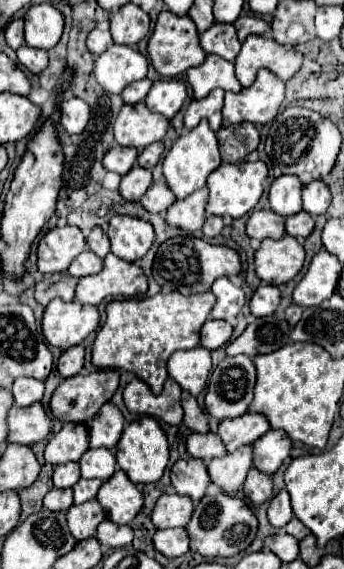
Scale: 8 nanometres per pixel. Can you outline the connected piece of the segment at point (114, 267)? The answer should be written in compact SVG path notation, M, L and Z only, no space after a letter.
M108 253L104 257L104 269L98 275L82 277L78 281L76 301L98 305L108 297L140 297L146 291L148 279L144 271L136 263Z

